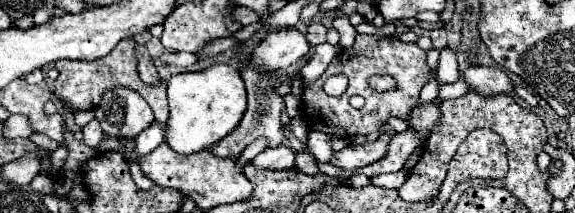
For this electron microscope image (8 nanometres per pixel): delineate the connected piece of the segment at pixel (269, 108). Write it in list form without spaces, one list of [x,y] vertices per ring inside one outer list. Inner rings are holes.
[[[243,56],[241,62],[243,62],[243,70],[241,70],[241,76],[245,80],[245,88],[247,88],[247,110],[245,110],[245,116],[241,120],[241,124],[227,136],[223,138],[221,142],[217,142],[211,152],[215,156],[221,156],[221,158],[227,158],[227,156],[239,156],[241,150],[253,142],[257,136],[265,136],[269,138],[269,146],[279,146],[283,142],[283,124],[281,124],[281,110],[283,110],[283,98],[275,92],[275,78],[273,74],[269,72],[257,72],[251,64],[247,64],[249,56]]]

